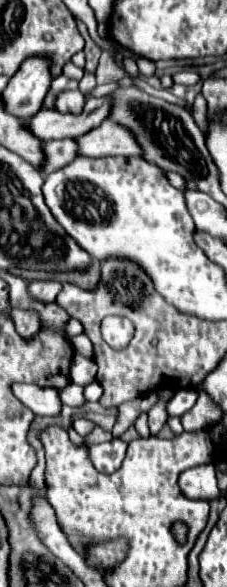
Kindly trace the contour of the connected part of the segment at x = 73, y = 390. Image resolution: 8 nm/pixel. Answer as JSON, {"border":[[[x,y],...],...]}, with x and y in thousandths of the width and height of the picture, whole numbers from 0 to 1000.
{"border":[[[313,651],[295,661],[278,661],[278,664],[260,668],[260,675],[269,675],[269,685],[295,688],[295,692],[330,692],[330,695],[348,695],[348,692],[374,688],[366,661],[339,658],[339,654],[322,654],[322,651]]]}

